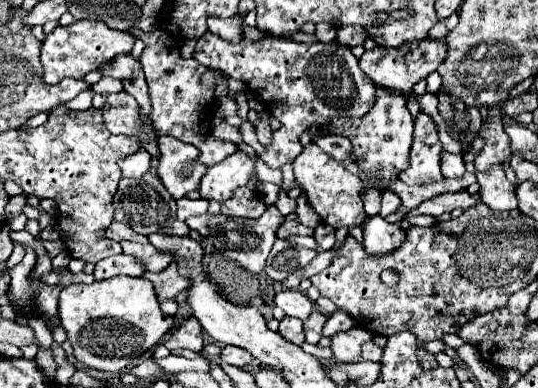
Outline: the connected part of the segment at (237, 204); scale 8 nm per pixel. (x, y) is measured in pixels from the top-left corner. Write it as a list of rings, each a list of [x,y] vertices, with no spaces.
[[[239,187],[239,191],[235,191],[235,195],[227,203],[221,203],[221,213],[225,217],[257,219],[263,215],[263,211],[265,211],[265,203],[261,195],[247,187]]]

